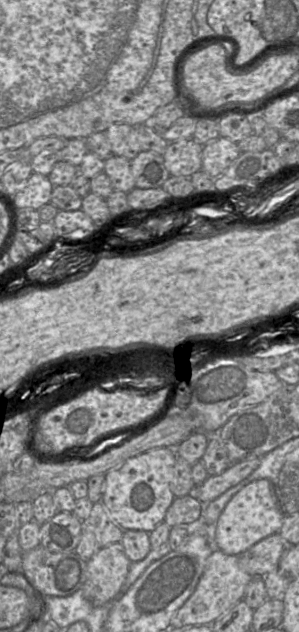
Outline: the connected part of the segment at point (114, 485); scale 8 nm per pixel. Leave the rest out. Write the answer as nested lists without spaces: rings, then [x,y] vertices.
[[[155,448],[126,460],[105,474],[106,489],[102,502],[123,530],[150,533],[164,521],[168,508],[176,498],[171,491],[176,460],[174,448]]]

